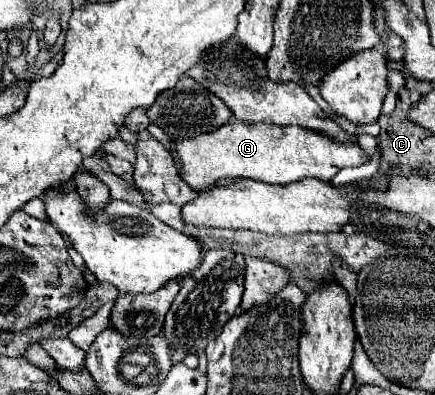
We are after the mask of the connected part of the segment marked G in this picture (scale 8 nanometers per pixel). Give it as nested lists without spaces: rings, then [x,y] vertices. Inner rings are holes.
[[[230,119],[226,125],[196,137],[170,139],[178,161],[182,163],[180,177],[194,191],[212,187],[226,177],[248,177],[270,185],[288,185],[306,177],[330,181],[340,169],[356,167],[368,161],[368,155],[358,143],[336,143],[320,133],[300,127],[278,127],[268,123],[244,123]]]

